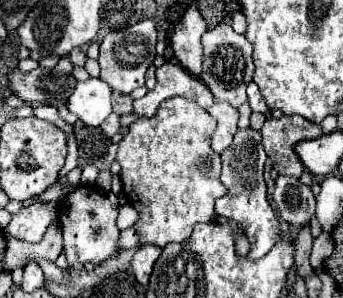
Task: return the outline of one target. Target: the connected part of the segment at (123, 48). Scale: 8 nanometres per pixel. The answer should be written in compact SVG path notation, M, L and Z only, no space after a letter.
M143 19L125 31L111 31L101 41L101 79L105 79L111 89L121 93L131 93L133 89L145 83L145 71L155 59L155 43L157 43L157 29L151 19Z

